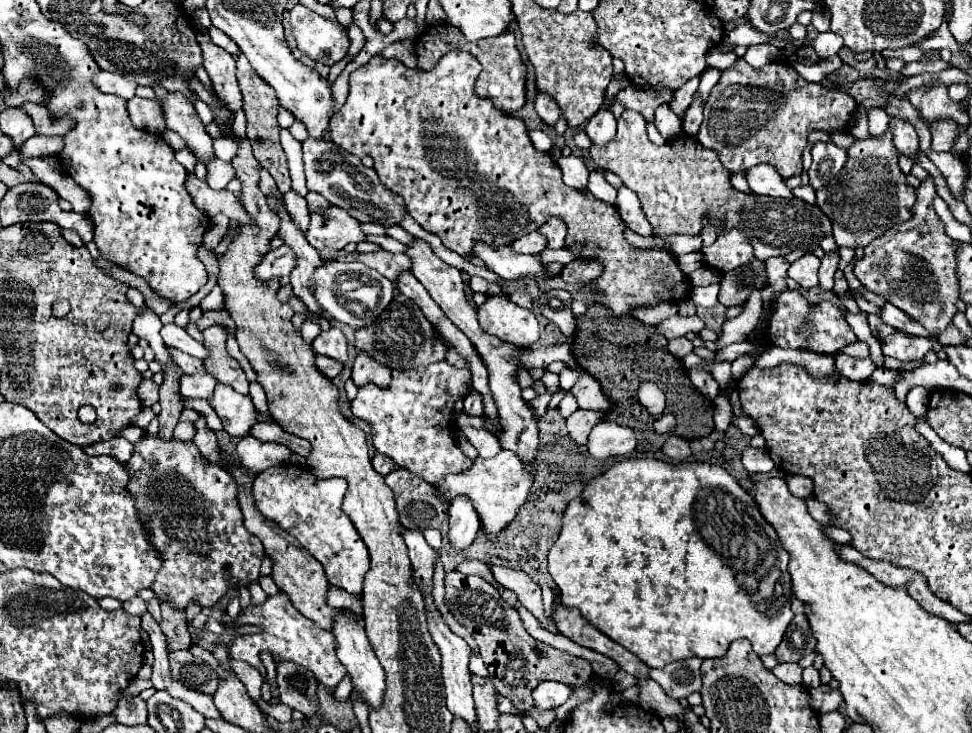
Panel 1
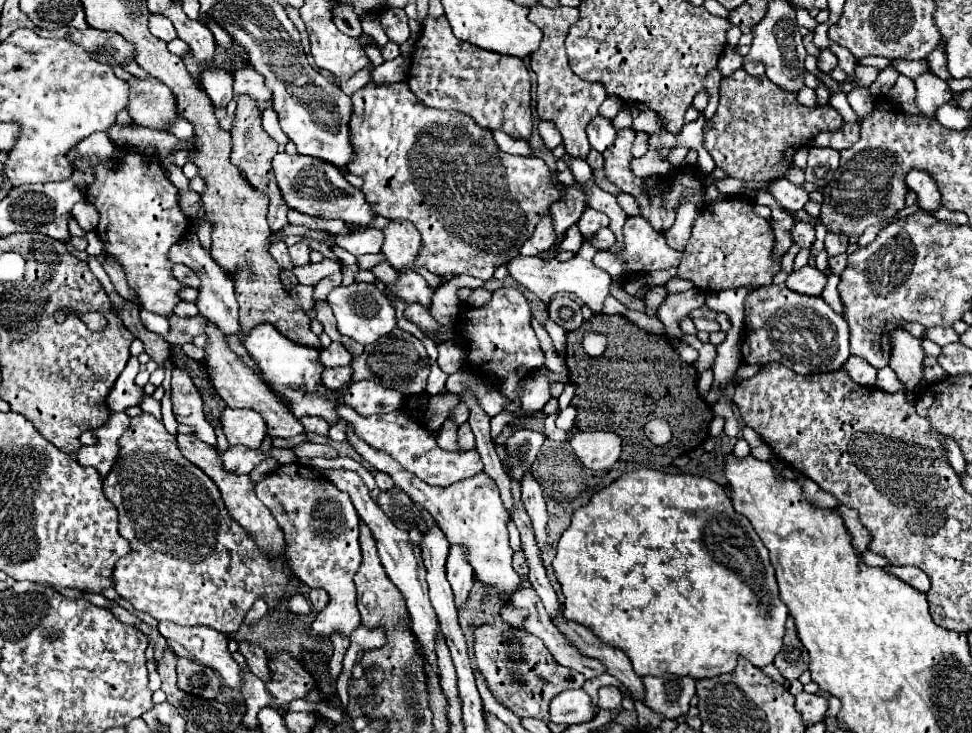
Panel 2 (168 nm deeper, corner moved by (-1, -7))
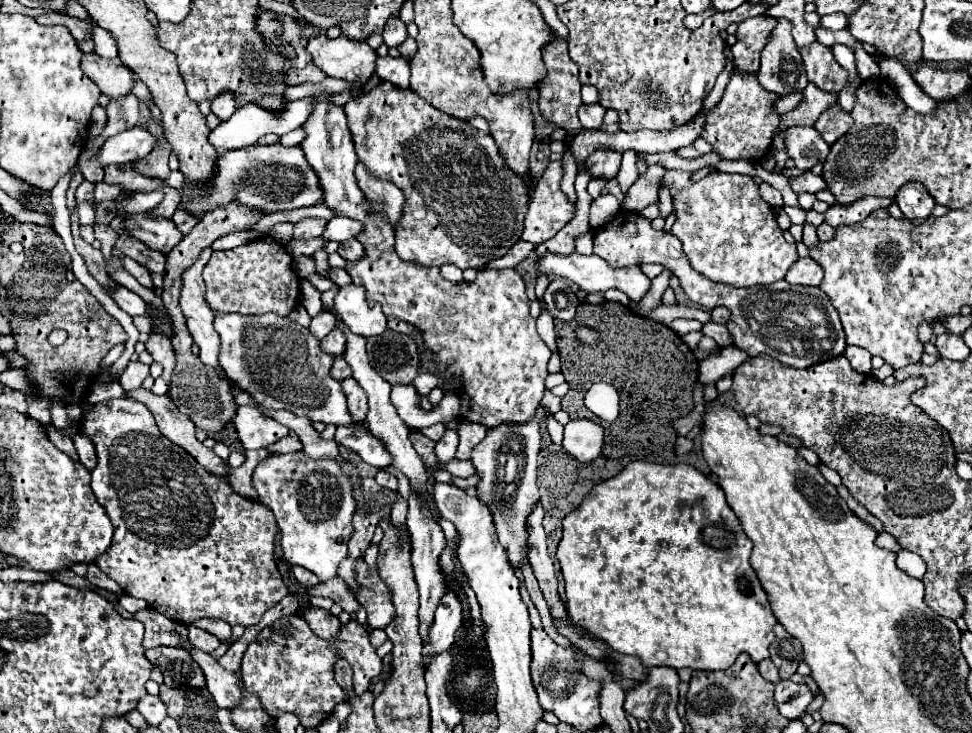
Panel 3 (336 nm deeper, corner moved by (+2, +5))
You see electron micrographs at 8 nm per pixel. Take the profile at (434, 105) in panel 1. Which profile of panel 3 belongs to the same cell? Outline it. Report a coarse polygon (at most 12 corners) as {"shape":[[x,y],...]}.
{"shape":[[381,82],[343,110],[405,194],[395,252],[479,270],[531,190],[495,140]]}

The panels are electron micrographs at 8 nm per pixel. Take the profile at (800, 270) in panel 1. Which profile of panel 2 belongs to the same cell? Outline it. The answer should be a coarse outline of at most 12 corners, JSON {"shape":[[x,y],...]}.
{"shape":[[816,266],[794,270],[786,286],[820,296],[828,278]]}

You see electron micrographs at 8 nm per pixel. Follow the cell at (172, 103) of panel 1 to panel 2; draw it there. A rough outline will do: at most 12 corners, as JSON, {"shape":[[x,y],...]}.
{"shape":[[156,78],[130,82],[136,124],[164,132],[178,118]]}

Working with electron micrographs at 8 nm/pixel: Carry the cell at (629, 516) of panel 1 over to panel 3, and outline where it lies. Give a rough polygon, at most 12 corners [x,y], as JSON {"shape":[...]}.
{"shape":[[689,464],[563,520],[575,626],[645,666],[769,658],[751,540]]}

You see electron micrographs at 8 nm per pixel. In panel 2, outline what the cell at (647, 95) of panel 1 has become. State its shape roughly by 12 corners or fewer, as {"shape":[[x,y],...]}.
{"shape":[[645,132],[636,133],[631,150],[634,158],[640,158],[649,148]]}

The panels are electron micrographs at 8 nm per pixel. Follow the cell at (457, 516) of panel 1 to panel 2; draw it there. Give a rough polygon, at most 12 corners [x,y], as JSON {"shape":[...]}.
{"shape":[[452,544],[446,562],[456,606],[464,604],[472,588],[474,570],[466,548]]}

